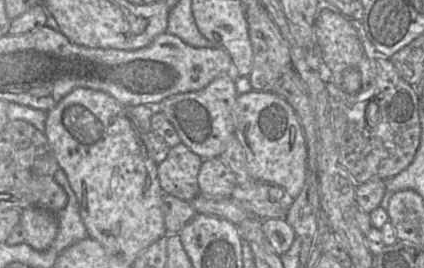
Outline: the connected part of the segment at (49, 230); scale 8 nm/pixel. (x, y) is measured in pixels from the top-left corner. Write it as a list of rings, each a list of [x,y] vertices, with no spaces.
[[[39,206],[21,210],[19,226],[24,230],[24,243],[38,251],[47,249],[58,232],[56,214]]]

